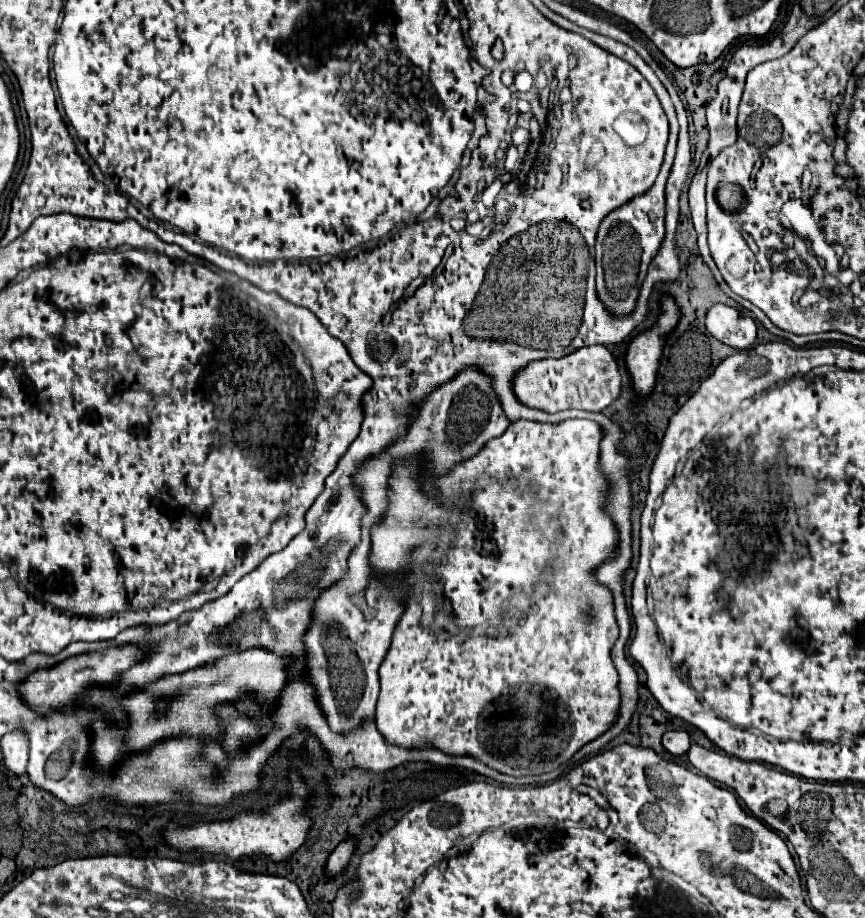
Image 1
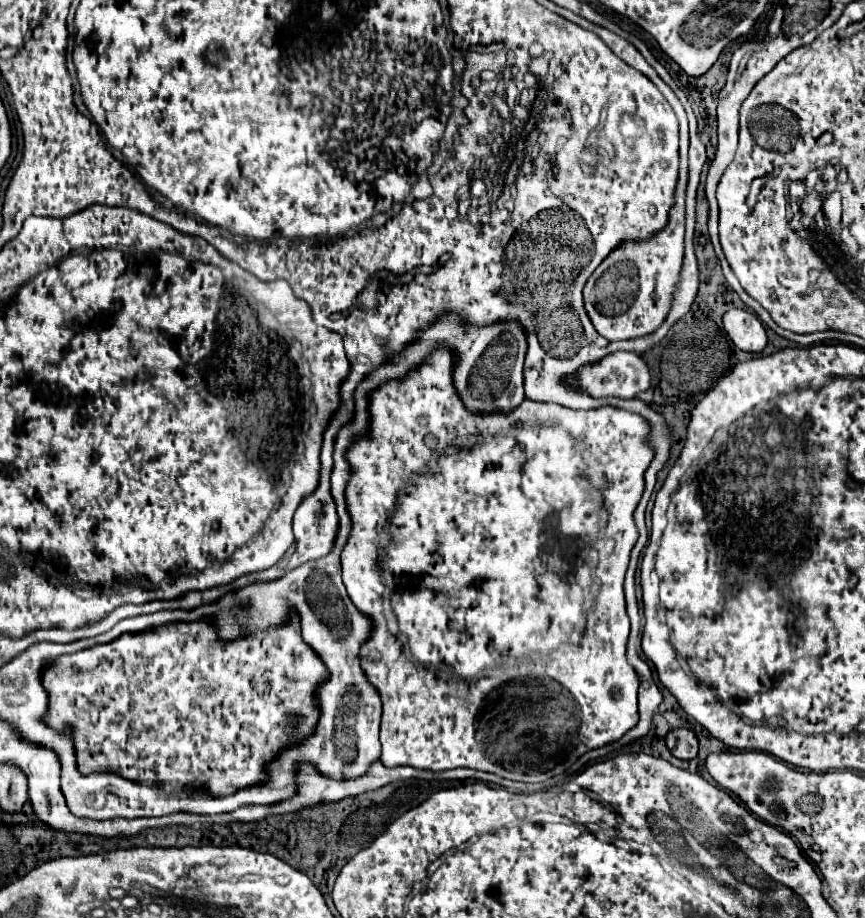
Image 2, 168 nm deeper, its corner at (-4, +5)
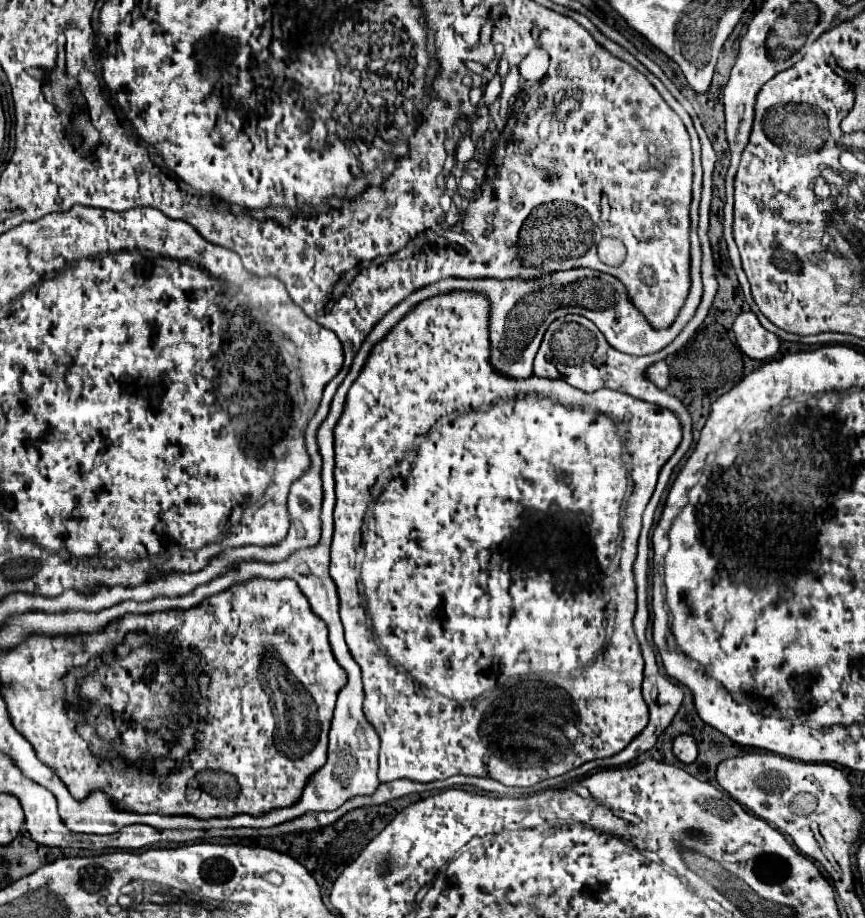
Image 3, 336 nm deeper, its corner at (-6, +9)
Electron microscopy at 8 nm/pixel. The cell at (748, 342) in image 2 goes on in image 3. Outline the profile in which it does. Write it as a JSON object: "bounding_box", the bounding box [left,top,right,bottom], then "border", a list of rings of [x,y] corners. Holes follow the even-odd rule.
{"bounding_box":[733,311,781,361],"border":[[[753,311],[741,313],[733,323],[733,331],[735,331],[739,349],[749,359],[757,359],[757,361],[771,359],[779,351],[779,345],[781,345],[779,337],[763,329]]]}

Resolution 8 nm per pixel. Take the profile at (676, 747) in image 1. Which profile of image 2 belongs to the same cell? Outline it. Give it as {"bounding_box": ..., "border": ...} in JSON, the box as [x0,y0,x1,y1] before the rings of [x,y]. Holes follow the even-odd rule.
{"bounding_box":[665,729,697,759],"border":[[[671,729],[665,737],[669,751],[677,759],[693,759],[697,755],[697,737],[691,729]]]}

